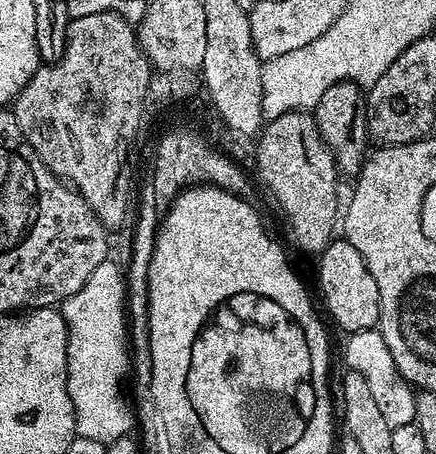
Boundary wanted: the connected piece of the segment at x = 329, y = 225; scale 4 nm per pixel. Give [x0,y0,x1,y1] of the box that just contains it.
[254,111,340,253]

